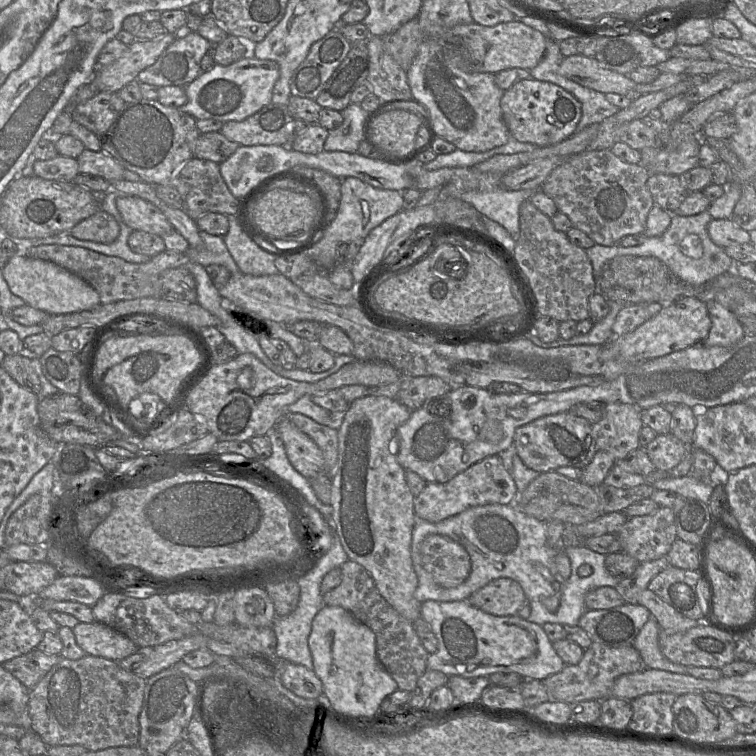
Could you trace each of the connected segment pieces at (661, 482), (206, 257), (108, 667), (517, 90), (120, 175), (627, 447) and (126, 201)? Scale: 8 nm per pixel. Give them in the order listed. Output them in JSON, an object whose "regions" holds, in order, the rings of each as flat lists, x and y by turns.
{"regions":[[[689,474,678,478,667,477,659,479,654,482,653,488,672,491,679,496,700,500,709,504,715,483,714,478,710,478,710,482,707,483]],[[200,230,200,237,202,247,189,247,186,251,190,262,204,267,217,264,224,266,231,274,240,273,239,267,227,249,223,236,212,235]],[[86,655,78,660,62,659,29,690,26,727,37,733,48,746,81,745,97,752,115,747,138,746,140,713,147,679,121,668,118,662]],[[532,76,514,83,504,91,501,110,510,134,521,142,536,146,559,143,575,133,582,116,581,102,563,87]],[[85,148,76,160,80,173,98,175,107,181,140,179,137,174,125,169,112,156,102,150,92,151]],[[621,402,605,404,604,417,599,422,592,424,593,438,597,450,603,450,610,453,616,460,624,458,629,452,639,448,639,432,643,425,640,417,640,409,636,406]],[[130,195,119,196,116,207,123,222,133,230,163,236,174,230,166,216,152,203]]]}

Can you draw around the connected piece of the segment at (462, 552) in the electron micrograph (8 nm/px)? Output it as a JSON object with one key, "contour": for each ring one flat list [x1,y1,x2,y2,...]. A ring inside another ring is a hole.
{"contour":[[432,534,420,544,423,567,434,582,443,588,461,585,471,573,471,560,466,549,449,537]]}

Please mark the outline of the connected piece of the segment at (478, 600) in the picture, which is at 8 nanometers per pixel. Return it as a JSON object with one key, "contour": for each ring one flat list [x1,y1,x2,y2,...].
{"contour":[[511,578,491,581,472,594,468,601,494,616,517,616,519,610,528,604,522,587]]}

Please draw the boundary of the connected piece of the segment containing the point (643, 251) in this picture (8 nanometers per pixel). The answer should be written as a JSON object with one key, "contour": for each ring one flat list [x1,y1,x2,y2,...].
{"contour":[[706,210,702,213,693,215,693,216,680,216,676,213,672,213,672,218,671,218,671,223,670,226,668,227,668,229,660,236,653,236,653,237,646,237,645,241,638,245,638,246,631,246,631,247,623,247,621,245,618,244,614,244,612,246,604,246,604,245,599,245,599,244,594,244,592,247,586,249,586,254,589,258,589,260,591,261,592,264,592,268,593,268,593,272,595,275,595,279,596,279,596,291,597,291,597,279,600,277,603,266,605,265,606,262,608,262,609,260,617,257,617,256,648,256,648,257,655,257,657,259,659,259,660,261,662,261,665,265,667,265,669,267,669,269,676,275,678,276,680,279,682,279,685,282,688,282,690,284,694,284,694,285,700,285,703,284,723,273,726,273,727,271,732,271,733,267,734,267,734,261,725,253,724,249,718,245,716,245,709,237,708,235,708,225,709,223,712,221,712,217,711,214]]}

